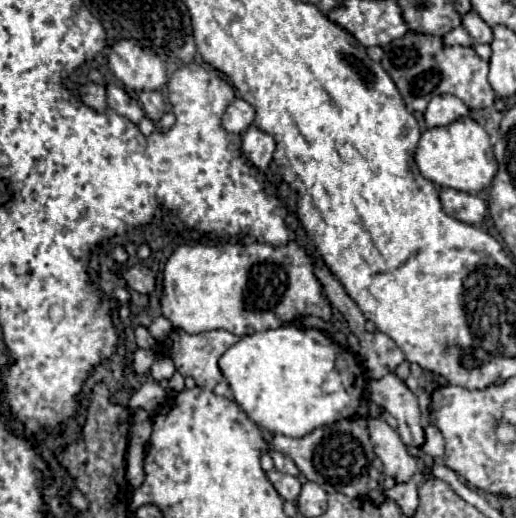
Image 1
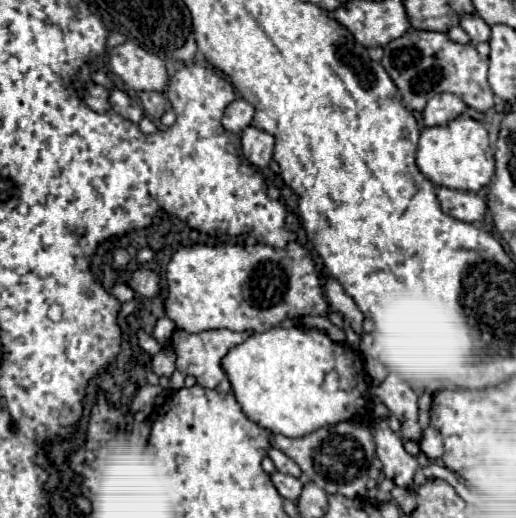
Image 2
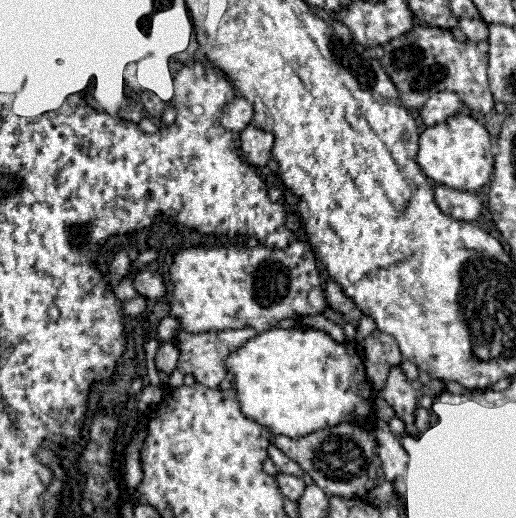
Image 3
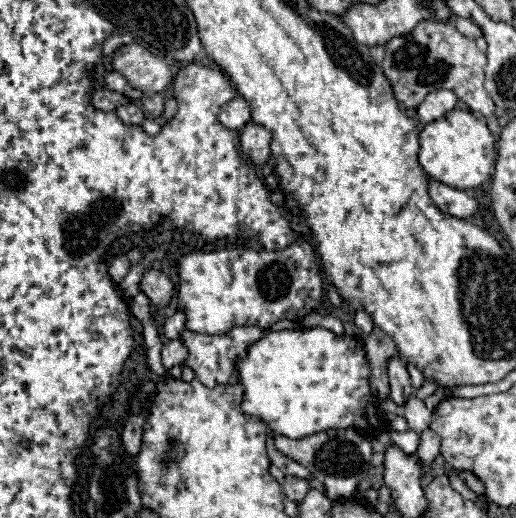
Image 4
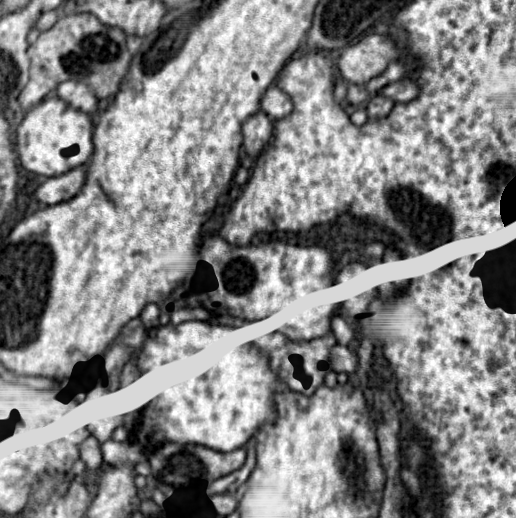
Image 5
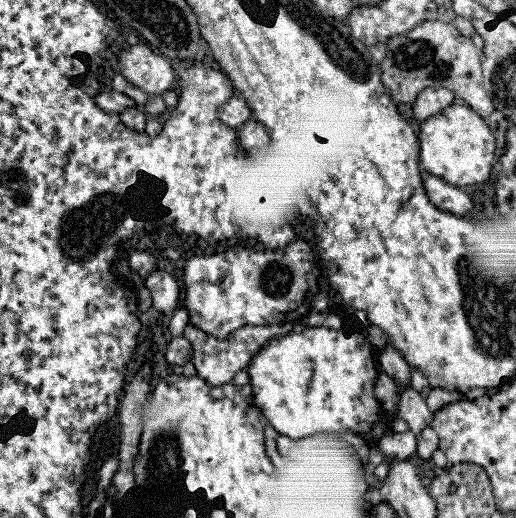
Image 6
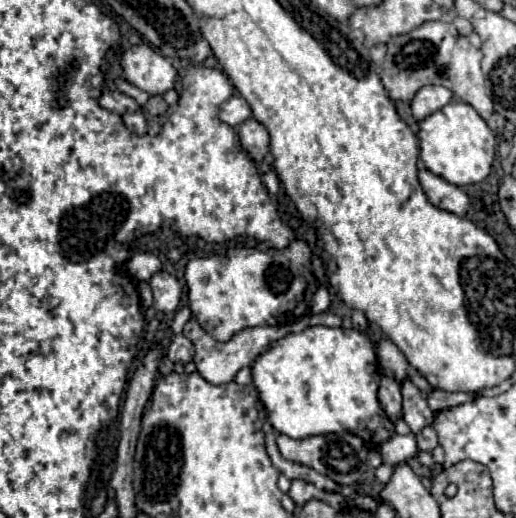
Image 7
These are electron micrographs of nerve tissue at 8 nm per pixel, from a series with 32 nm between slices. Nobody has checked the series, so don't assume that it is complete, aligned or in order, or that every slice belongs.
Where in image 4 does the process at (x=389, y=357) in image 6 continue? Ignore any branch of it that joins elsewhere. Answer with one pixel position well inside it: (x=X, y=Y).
(x=401, y=390)

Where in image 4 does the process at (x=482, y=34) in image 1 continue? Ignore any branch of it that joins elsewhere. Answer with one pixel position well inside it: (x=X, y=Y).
(x=468, y=28)

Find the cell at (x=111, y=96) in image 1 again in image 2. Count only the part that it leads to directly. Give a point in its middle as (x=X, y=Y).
(x=125, y=106)

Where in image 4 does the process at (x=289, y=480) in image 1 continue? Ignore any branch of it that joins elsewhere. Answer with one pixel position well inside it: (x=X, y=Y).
(x=296, y=489)

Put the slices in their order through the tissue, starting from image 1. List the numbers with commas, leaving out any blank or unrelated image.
1, 2, 3, 4, 5, 6, 7

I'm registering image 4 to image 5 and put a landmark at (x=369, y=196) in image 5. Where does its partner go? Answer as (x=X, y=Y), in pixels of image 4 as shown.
(x=142, y=205)

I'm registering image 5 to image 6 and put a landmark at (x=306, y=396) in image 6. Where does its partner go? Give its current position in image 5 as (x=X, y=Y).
(x=214, y=407)

